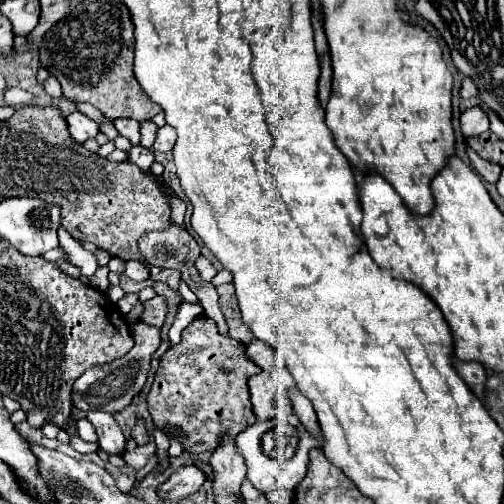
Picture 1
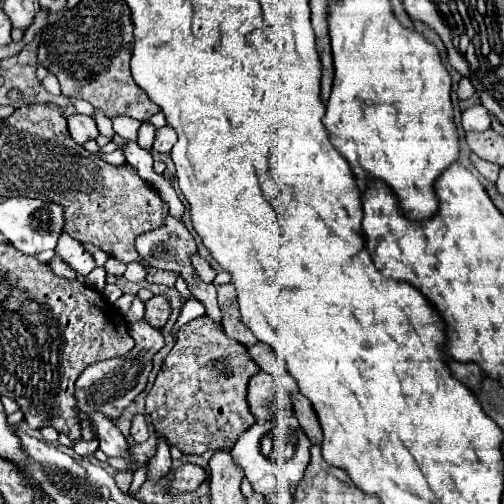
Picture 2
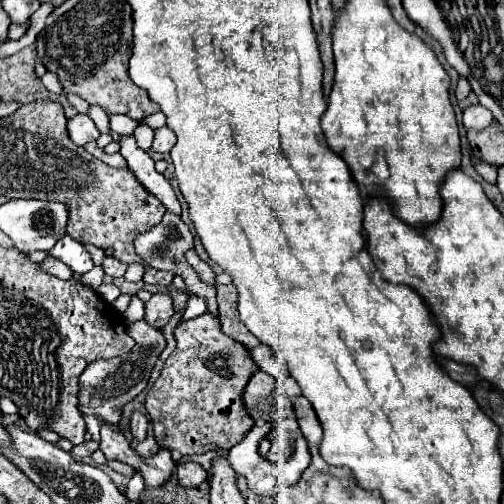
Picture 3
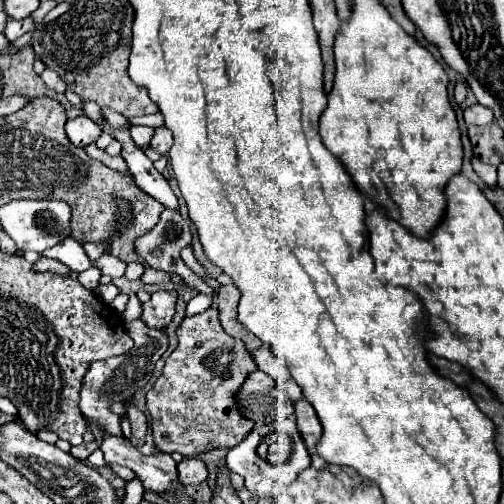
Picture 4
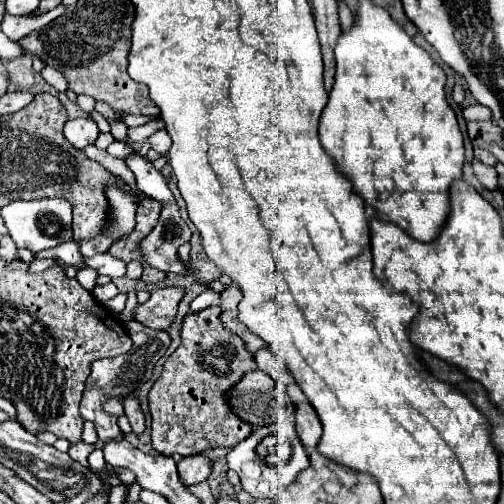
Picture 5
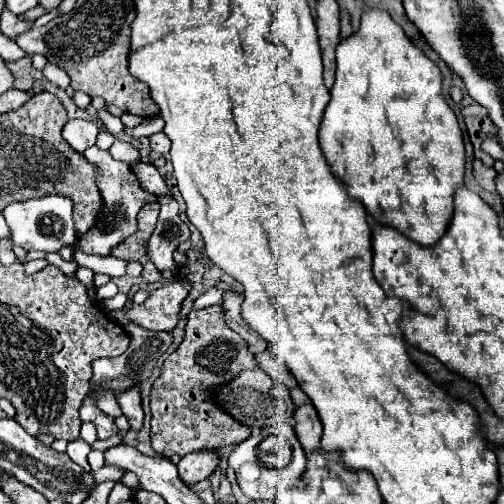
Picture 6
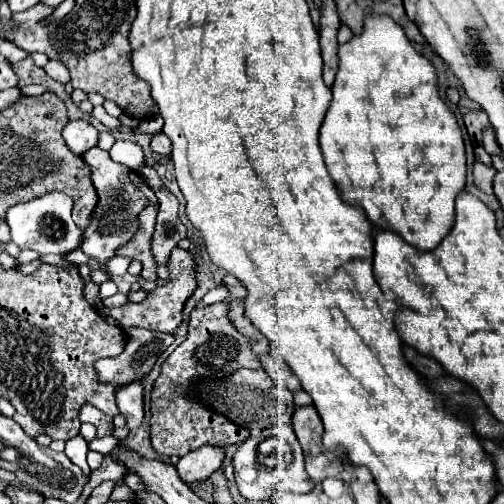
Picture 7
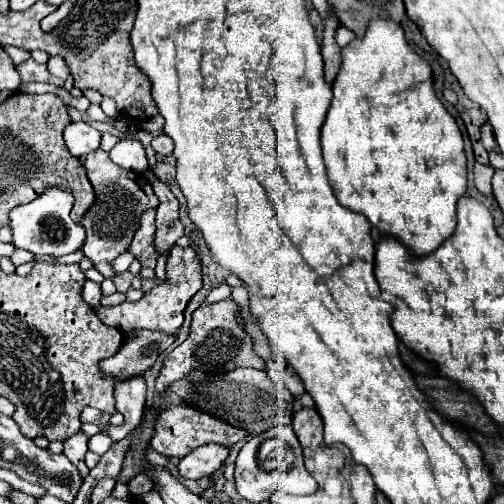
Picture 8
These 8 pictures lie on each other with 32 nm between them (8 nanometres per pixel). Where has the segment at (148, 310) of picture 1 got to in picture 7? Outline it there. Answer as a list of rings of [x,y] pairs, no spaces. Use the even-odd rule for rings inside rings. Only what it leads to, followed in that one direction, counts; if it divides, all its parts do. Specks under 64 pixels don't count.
[[[174,248],[172,250],[172,268],[170,270],[170,282],[164,286],[154,288],[144,302],[140,304],[132,304],[126,302],[122,308],[104,308],[100,310],[100,314],[108,322],[108,324],[116,324],[120,328],[130,328],[130,326],[138,326],[138,328],[148,328],[148,330],[158,330],[158,332],[168,332],[172,334],[176,330],[176,326],[182,322],[182,308],[186,298],[194,292],[196,288],[196,280],[194,280],[194,260],[192,254],[188,250],[180,250]]]

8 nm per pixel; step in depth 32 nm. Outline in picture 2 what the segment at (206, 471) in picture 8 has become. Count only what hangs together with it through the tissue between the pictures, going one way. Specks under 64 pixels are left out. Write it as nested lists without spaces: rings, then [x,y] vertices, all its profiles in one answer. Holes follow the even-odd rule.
[[[182,464],[174,476],[172,476],[172,482],[170,482],[170,494],[178,496],[178,494],[188,494],[192,490],[196,490],[202,482],[206,480],[206,472],[196,466],[196,464]]]

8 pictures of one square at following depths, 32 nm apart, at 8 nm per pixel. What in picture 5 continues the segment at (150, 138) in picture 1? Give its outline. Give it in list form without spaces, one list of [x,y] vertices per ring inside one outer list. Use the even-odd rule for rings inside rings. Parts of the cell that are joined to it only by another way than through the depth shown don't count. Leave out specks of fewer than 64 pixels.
[[[162,120],[160,122],[152,122],[152,124],[144,124],[144,126],[138,126],[138,128],[128,128],[128,136],[132,142],[136,144],[144,144],[158,128],[162,128]]]

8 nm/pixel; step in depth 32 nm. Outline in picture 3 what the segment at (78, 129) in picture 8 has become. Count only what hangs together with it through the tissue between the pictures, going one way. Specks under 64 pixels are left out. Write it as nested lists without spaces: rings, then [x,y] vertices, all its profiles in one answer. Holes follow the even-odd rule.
[[[76,114],[74,118],[68,120],[68,136],[72,138],[74,144],[84,146],[86,142],[96,140],[100,132],[88,114]]]

